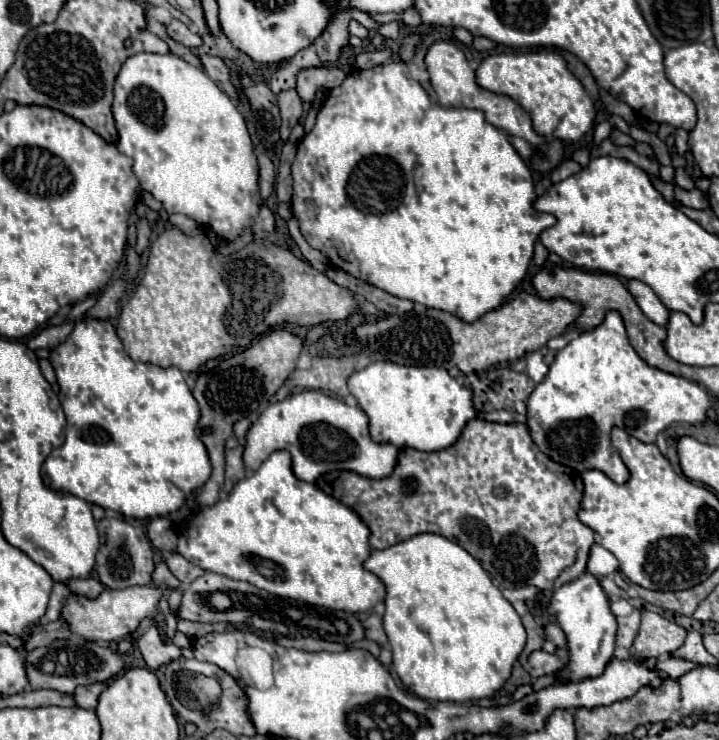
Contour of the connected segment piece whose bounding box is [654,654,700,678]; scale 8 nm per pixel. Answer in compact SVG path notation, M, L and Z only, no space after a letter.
M668 654L668 656L658 656L656 662L654 662L654 668L660 670L660 672L664 672L664 674L670 676L670 678L678 678L678 676L694 670L696 666L700 666L700 664L690 662L690 660L684 660L684 658L676 658L676 656L672 656L672 654Z

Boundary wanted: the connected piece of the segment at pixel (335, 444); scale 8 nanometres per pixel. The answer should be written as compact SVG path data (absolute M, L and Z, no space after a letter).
M302 390L298 394L290 394L282 402L270 404L266 410L262 410L260 418L248 428L246 434L246 446L244 446L244 466L248 472L256 472L260 464L276 450L288 450L292 454L292 472L298 480L314 482L320 474L326 474L330 470L350 470L366 478L386 478L394 470L398 448L394 444L376 444L368 436L368 416L362 408L350 408L342 400L336 400L324 392L318 390Z

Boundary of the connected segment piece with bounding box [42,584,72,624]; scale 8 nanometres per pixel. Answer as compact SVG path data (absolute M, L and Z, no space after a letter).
M54 584L54 590L52 590L50 602L48 602L48 610L46 610L44 618L42 618L44 624L46 624L46 622L52 622L52 620L58 620L60 608L62 608L62 604L64 604L64 598L70 596L70 594L72 594L72 592L70 592L68 586L64 586L64 584Z

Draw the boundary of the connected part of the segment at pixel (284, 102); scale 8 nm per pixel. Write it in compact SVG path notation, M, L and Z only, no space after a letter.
M286 90L286 92L278 94L278 106L280 106L282 122L294 120L294 116L296 116L296 122L300 120L298 116L302 116L302 102L300 102L300 96L294 90Z

